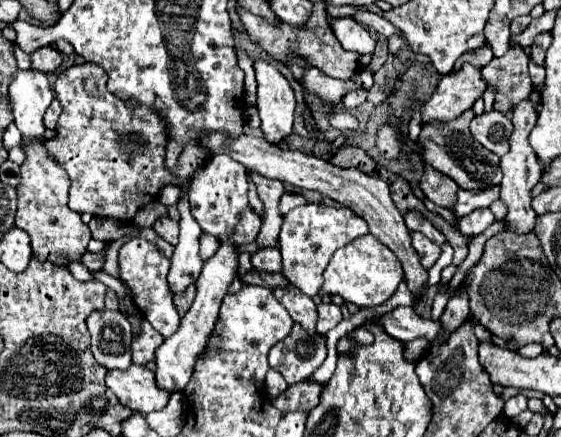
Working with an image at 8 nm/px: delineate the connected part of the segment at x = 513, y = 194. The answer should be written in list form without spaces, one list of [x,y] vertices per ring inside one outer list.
[[[529,99],[521,101],[515,111],[511,113],[511,121],[513,121],[513,133],[509,137],[511,143],[511,151],[507,155],[501,157],[501,169],[503,169],[503,181],[501,181],[501,201],[507,207],[507,231],[517,233],[517,235],[527,235],[533,231],[535,227],[535,211],[531,207],[531,197],[529,191],[539,183],[539,177],[543,173],[543,167],[539,163],[539,159],[535,159],[535,151],[529,145],[529,131],[535,127],[537,123],[537,111],[533,107],[533,103]]]

